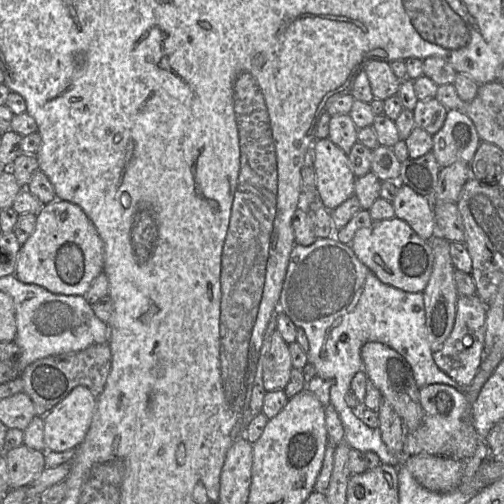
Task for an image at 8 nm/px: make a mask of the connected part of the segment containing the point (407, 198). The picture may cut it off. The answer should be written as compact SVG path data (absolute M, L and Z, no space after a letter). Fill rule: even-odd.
M399 185L391 203L395 217L406 221L423 240L430 241L437 234L431 198L418 194L407 185Z

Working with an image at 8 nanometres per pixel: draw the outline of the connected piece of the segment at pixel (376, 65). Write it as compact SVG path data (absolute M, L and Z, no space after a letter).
M370 60L364 63L362 70L368 77L374 98L384 101L398 92L401 81L392 71L389 62Z

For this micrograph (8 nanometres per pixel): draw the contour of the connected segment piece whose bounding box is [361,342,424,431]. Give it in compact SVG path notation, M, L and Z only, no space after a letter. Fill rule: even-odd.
M367 342L361 348L363 370L369 380L389 401L402 419L406 431L417 430L423 421L423 408L420 403L420 388L417 387L411 366L397 351L380 342Z

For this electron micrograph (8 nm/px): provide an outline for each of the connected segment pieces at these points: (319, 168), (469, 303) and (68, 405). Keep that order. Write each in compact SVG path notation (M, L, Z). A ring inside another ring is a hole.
M328 137L315 140L312 151L317 197L326 209L332 211L354 195L356 176L348 154Z
M477 294L459 296L453 329L442 348L433 352L433 359L438 368L463 387L468 387L473 382L483 360L486 312L487 305Z
M77 386L47 413L43 417L45 451L77 448L90 427L96 400L87 387Z

